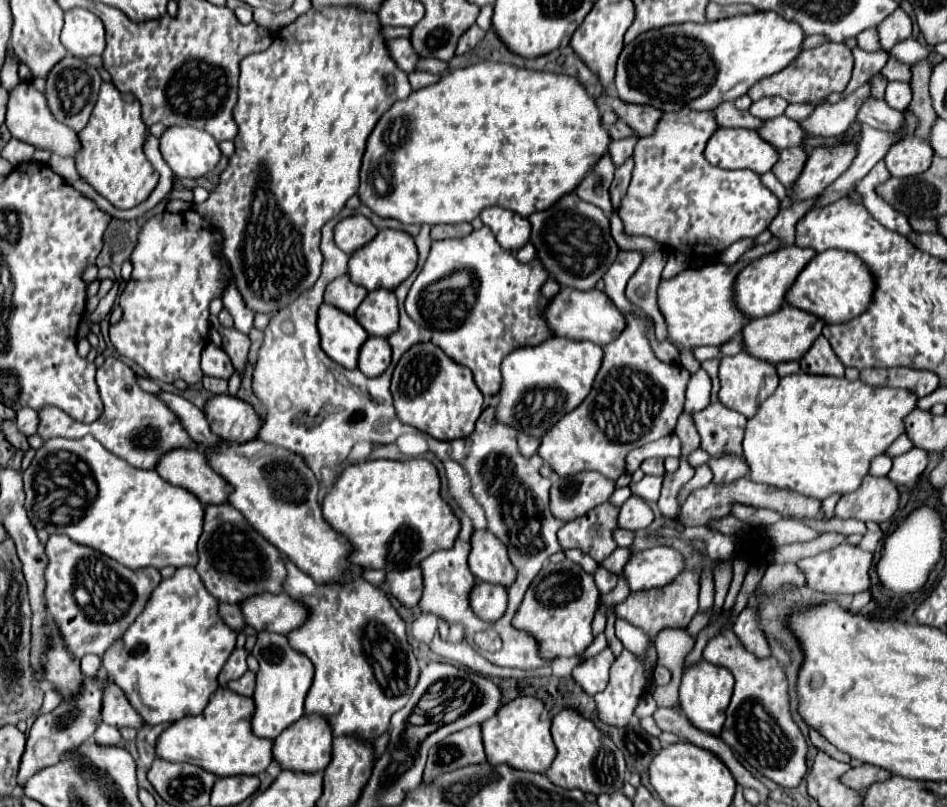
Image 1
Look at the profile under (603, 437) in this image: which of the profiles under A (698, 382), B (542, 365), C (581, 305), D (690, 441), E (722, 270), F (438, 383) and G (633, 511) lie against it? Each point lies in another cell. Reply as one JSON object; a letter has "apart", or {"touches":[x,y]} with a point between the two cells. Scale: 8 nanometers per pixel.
{"A":{"touches":[685,392]},"B":{"touches":[582,400]},"C":{"touches":[618,334]},"D":{"touches":[677,420]},"E":{"touches":[685,368]},"F":"apart","G":"apart"}

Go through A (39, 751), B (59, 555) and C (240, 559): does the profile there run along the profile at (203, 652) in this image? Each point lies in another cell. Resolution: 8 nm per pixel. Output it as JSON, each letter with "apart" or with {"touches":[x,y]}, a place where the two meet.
{"A":{"touches":[109,676]},"B":{"touches":[133,621]},"C":{"touches":[205,585]}}

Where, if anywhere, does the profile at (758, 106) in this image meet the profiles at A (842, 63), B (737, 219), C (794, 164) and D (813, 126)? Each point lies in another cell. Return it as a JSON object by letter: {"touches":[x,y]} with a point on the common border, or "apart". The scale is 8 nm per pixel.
{"A":{"touches":[773,95]},"B":"apart","C":"apart","D":"apart"}

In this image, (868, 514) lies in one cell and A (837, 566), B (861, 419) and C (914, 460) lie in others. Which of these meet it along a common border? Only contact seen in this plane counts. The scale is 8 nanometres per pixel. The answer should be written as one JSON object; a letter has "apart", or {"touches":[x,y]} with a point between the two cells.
{"A":"apart","B":{"touches":[857,487]},"C":{"touches":[892,482]}}

